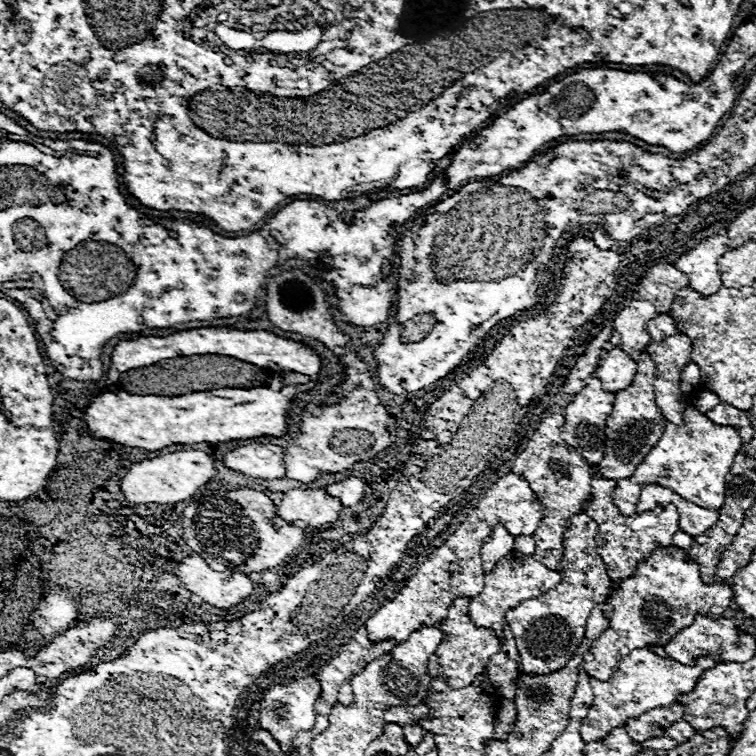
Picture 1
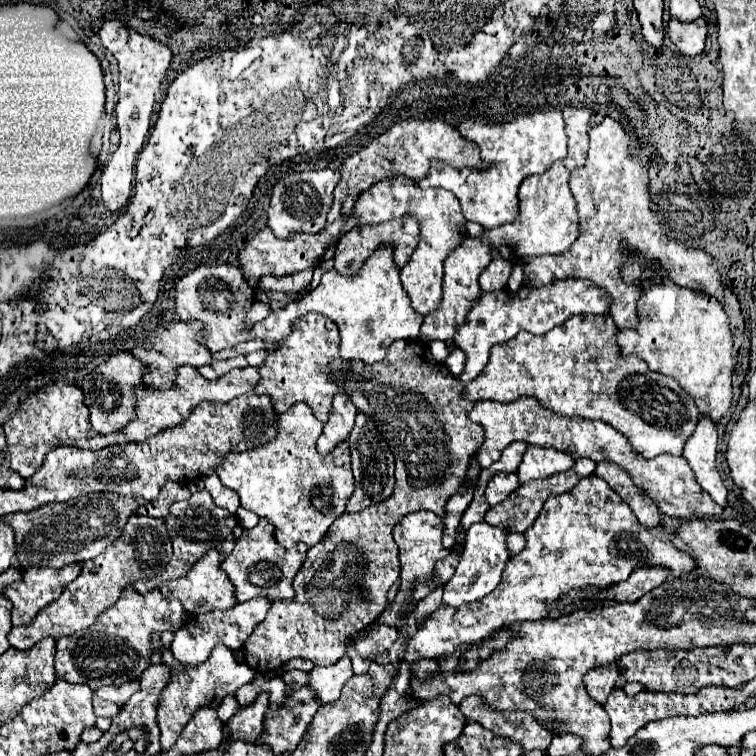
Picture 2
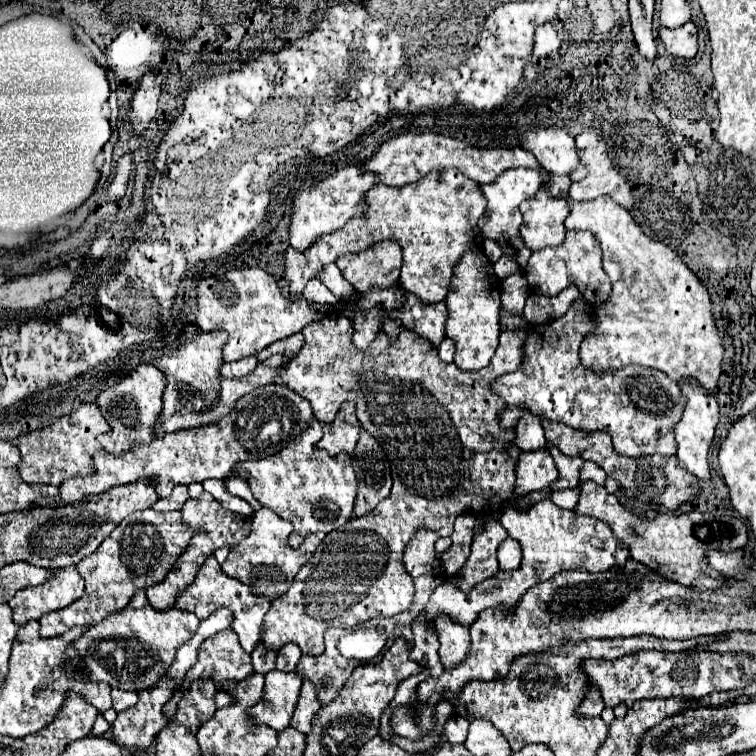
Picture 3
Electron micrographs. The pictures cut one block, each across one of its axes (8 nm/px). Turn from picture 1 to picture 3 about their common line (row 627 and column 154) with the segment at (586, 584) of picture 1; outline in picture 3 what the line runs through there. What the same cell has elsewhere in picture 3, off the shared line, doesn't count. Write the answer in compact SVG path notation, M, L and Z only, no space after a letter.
M154 508L132 512L108 538L104 538L100 548L96 548L92 556L76 564L76 570L86 582L84 596L64 610L42 616L40 636L60 636L70 628L82 624L94 626L108 614L120 612L138 590L146 590L148 586L160 584L160 580L164 580L172 564L184 554L184 548L188 548L192 536L194 530L182 522L180 512L156 512Z

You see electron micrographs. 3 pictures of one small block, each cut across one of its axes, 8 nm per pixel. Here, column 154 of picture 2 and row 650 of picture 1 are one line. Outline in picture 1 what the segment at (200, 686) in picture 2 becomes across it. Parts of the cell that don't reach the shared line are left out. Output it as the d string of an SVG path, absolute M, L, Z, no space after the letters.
M646 648L632 650L632 654L628 654L618 664L618 670L616 674L612 674L612 678L608 678L606 682L590 678L594 702L592 702L592 710L588 710L588 716L584 718L584 724L580 728L584 742L604 740L610 728L620 728L626 724L628 718L638 718L642 712L650 708L672 706L678 694L692 692L698 678L720 662L722 662L720 656L698 656L694 664L680 664L674 658L660 658L658 654Z

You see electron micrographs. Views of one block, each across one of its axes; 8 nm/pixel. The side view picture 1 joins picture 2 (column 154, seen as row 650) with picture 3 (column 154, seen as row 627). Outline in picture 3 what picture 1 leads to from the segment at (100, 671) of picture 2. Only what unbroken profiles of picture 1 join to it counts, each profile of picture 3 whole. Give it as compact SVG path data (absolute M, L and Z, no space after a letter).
M140 590L124 610L106 616L76 640L76 650L84 658L86 672L92 680L108 682L112 688L140 692L154 688L166 676L168 666L176 658L176 648L192 638L199 623L191 612L176 608L166 612L154 610L146 600L144 590Z

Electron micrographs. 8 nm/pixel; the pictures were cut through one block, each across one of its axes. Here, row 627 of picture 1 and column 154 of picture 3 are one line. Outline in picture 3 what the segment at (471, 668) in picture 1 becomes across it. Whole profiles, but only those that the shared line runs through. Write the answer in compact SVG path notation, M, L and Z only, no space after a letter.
M266 384L242 396L234 410L218 422L156 438L152 444L140 444L122 456L98 452L94 456L96 474L92 478L64 480L64 484L58 488L58 498L40 498L36 500L36 506L78 502L82 498L102 494L108 488L130 484L140 478L154 478L158 496L166 498L176 484L188 486L192 482L204 482L206 478L226 478L232 466L238 462L258 460L280 452L284 444L290 444L300 432L304 432L304 428L308 428L308 420L312 418L312 406L300 394L290 392L290 388L284 384Z

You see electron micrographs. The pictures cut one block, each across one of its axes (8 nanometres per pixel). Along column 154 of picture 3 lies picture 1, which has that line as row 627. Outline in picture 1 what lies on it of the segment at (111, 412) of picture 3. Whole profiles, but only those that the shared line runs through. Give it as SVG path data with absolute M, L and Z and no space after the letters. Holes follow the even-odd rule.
M512 470L506 472L500 480L496 480L480 498L474 510L466 516L462 524L446 538L432 554L426 556L426 560L420 564L418 572L398 590L398 594L388 600L384 606L380 606L374 616L366 620L364 626L368 626L368 638L372 642L380 642L386 638L394 638L396 642L404 642L414 630L420 630L422 626L440 626L446 618L448 604L454 598L472 598L482 592L484 588L484 576L480 566L480 548L484 538L490 534L492 526L496 522L504 524L512 536L520 534L534 534L542 518L542 506L540 500L536 500L534 490L530 484L514 474ZM458 562L462 564L462 570L450 574L450 564Z

